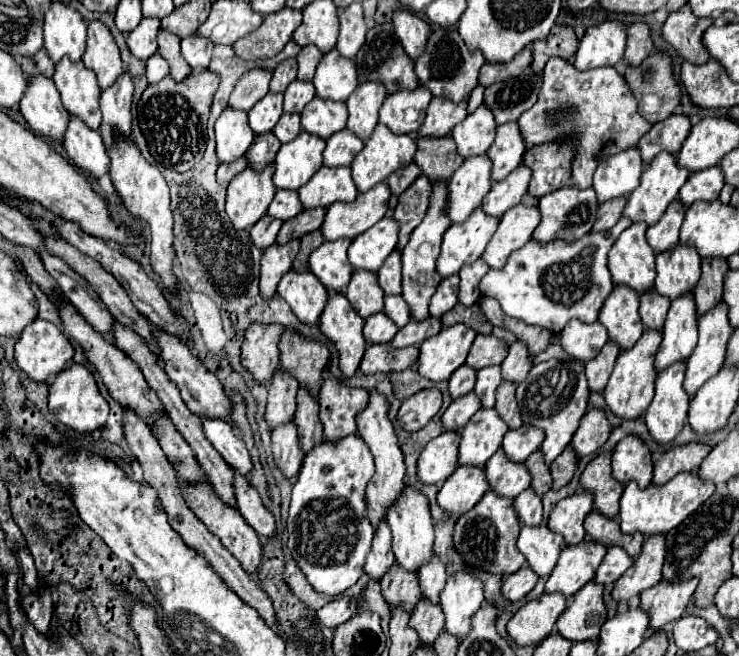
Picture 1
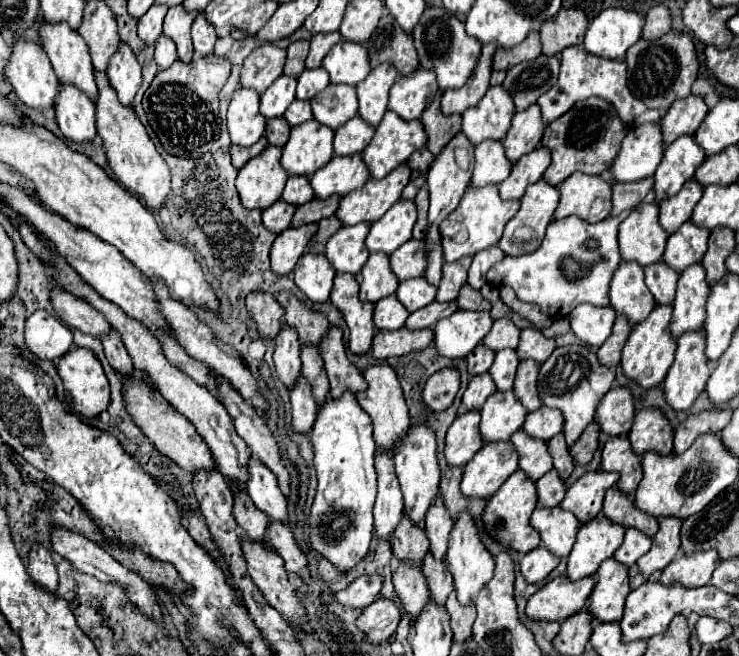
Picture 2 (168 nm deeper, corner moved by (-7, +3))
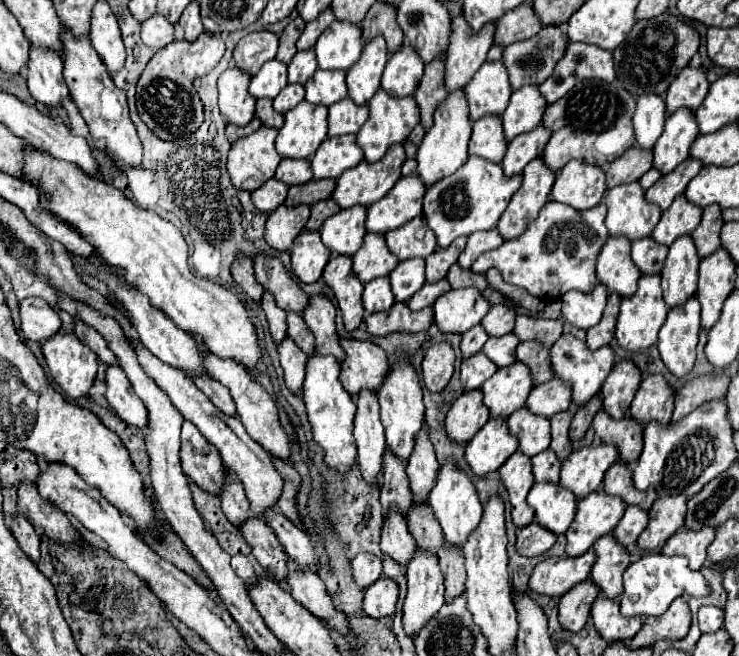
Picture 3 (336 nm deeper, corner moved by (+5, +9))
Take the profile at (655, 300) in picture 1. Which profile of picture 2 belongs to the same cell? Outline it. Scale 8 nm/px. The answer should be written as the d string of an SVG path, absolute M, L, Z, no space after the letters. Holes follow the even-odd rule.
M654 263L650 267L644 267L644 273L646 273L646 285L654 295L656 303L672 305L672 299L676 295L678 273L674 273L666 263Z

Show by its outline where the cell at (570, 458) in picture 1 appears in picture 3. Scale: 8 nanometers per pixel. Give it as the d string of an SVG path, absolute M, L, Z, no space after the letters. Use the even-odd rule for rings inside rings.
M598 393L596 397L592 397L592 401L588 401L588 405L582 405L580 409L576 409L572 425L570 425L570 439L578 441L584 437L584 433L590 429L594 415L602 409L602 395Z

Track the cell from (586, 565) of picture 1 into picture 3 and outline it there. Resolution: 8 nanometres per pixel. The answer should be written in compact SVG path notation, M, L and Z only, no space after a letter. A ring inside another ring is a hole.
M602 489L580 499L576 517L566 531L566 553L570 557L586 553L596 539L600 539L604 533L610 533L618 525L624 509L626 505L620 501L620 497L612 497Z

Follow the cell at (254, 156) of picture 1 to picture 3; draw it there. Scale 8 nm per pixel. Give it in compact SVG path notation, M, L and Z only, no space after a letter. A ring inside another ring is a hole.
M258 99L256 101L256 115L260 117L260 121L264 125L270 125L274 129L280 129L280 125L284 125L284 117L282 113L276 113L272 107L272 99Z

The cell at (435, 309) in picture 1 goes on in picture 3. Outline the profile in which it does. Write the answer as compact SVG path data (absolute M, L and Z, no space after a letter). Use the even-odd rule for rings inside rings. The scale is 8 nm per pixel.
M458 237L448 249L436 249L432 255L426 257L426 281L436 283L442 277L446 277L452 263L456 263L460 251L466 245L466 237Z

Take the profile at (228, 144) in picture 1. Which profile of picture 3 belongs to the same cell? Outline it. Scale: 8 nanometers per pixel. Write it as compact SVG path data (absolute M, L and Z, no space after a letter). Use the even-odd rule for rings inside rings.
M230 67L220 75L220 111L228 123L248 125L252 121L256 99L248 93L250 79L248 73L238 71L236 67Z

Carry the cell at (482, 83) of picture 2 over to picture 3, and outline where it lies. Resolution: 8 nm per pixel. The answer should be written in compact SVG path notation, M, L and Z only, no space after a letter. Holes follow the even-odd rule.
M462 15L452 19L452 41L448 43L448 53L446 53L446 89L448 91L464 87L466 81L472 79L472 75L480 69L480 65L486 61L488 49L494 43L494 31L496 31L496 25L484 25L484 29L472 31L468 29L468 23L464 21Z

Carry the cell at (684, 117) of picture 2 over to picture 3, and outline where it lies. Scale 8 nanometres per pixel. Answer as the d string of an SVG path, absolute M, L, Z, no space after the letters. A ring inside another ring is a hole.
M686 65L684 71L680 71L680 75L672 81L672 85L666 91L666 107L668 113L674 113L680 107L688 107L692 111L696 111L706 93L708 93L708 75L704 67L692 67Z

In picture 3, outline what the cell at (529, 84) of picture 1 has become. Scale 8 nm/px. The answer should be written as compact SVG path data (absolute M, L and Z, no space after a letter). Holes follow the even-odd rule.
M556 25L542 27L542 31L536 33L534 37L508 45L506 51L504 51L502 61L504 61L504 65L506 65L508 73L510 73L512 89L520 89L522 85L528 85L528 83L532 83L532 85L544 83L552 75L556 63L564 57L566 47L568 47L568 35L562 33L562 29L556 27Z

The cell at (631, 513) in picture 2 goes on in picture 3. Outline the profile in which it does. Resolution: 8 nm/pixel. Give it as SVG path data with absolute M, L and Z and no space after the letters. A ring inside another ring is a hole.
M616 461L604 475L604 491L616 497L622 497L626 505L640 505L642 509L650 509L654 499L658 497L658 493L654 489L646 489L644 493L640 493L634 485L632 485L632 471L628 467L628 463L624 461Z

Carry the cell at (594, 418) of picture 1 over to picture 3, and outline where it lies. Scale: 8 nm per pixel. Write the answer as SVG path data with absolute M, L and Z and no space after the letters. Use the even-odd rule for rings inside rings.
M628 359L616 363L600 391L604 397L604 405L602 405L604 411L618 419L624 417L630 409L636 389L640 387L640 381L642 381L642 373L634 361Z

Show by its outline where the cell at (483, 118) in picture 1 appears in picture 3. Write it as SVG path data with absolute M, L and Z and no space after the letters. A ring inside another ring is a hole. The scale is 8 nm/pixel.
M486 61L464 87L470 103L470 121L484 115L502 115L512 95L504 63Z

